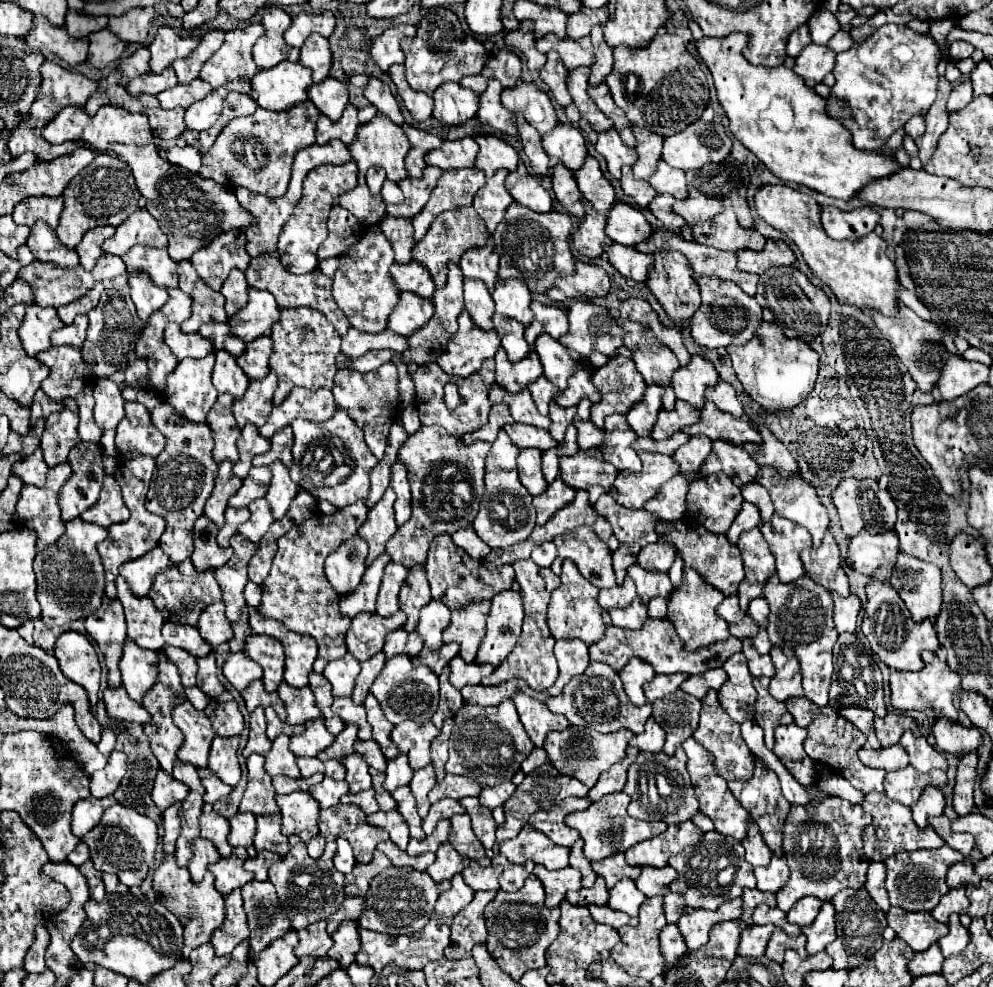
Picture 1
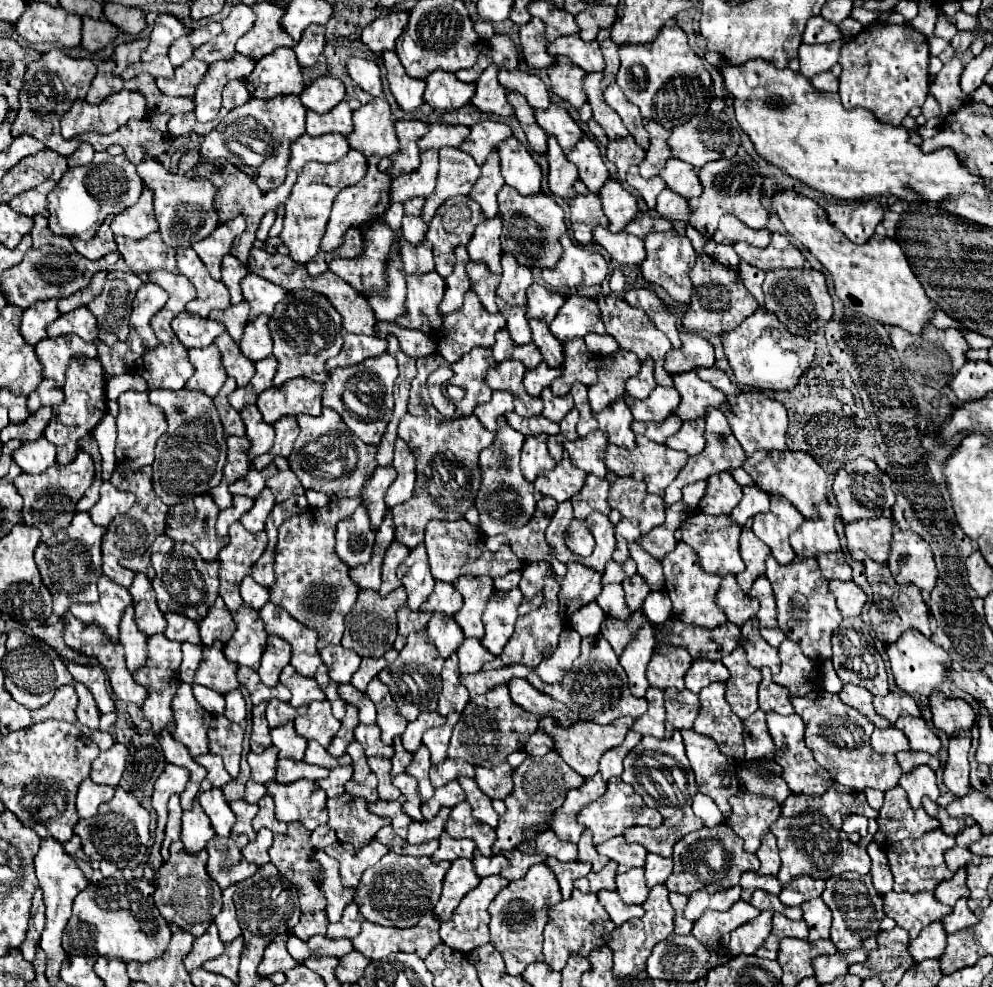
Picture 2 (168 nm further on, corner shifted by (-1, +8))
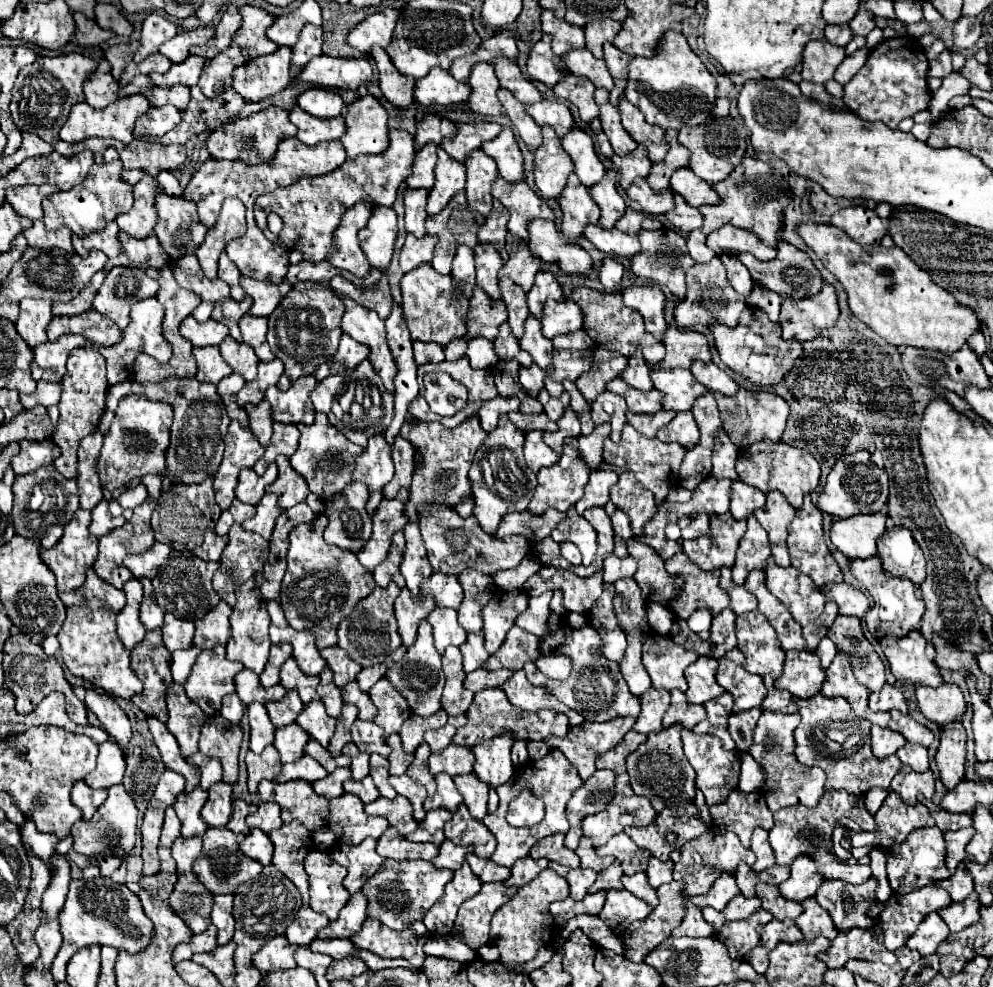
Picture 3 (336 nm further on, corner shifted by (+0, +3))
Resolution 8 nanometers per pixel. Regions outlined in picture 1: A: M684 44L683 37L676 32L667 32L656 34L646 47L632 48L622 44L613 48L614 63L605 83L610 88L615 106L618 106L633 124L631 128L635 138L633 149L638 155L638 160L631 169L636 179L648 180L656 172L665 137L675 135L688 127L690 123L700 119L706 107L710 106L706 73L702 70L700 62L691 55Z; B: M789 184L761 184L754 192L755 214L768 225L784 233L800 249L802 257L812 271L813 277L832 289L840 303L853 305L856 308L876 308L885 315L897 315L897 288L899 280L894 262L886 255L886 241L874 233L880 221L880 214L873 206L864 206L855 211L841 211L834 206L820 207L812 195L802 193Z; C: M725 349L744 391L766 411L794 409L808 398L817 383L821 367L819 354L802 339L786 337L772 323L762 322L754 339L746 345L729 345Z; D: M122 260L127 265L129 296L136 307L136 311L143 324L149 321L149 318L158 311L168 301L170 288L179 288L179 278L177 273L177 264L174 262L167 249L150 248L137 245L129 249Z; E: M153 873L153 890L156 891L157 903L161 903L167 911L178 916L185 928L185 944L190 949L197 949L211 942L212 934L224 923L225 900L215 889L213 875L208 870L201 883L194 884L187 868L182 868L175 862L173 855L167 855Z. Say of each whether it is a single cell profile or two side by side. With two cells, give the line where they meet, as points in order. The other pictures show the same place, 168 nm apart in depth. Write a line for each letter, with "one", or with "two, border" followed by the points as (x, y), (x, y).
A: two, border (633, 126), (644, 127), (663, 138)
B: two, border (821, 207), (821, 225), (831, 238), (857, 238), (872, 232)
C: one
D: two, border (128, 273), (142, 269), (159, 286), (167, 290)
E: one

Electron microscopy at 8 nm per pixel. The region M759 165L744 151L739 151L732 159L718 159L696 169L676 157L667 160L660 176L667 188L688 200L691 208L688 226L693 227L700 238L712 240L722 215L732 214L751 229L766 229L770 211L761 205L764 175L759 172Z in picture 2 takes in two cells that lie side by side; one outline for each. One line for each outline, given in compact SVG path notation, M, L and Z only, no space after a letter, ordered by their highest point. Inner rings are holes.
M739 151L732 159L710 161L698 169L703 193L699 198L688 200L691 208L688 226L693 227L700 238L712 240L722 215L732 214L751 229L766 229L770 211L761 205L764 175L759 172L759 165L744 151Z
M670 157L667 160L660 176L668 189L682 195L687 200L699 198L703 193L703 186L696 167L692 167L690 163L685 163L676 157Z

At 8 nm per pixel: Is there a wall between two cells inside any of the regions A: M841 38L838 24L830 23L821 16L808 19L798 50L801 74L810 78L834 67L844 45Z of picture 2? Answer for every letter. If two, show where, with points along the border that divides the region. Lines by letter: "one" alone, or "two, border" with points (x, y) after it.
A: two, border (840, 40), (821, 43), (802, 42)

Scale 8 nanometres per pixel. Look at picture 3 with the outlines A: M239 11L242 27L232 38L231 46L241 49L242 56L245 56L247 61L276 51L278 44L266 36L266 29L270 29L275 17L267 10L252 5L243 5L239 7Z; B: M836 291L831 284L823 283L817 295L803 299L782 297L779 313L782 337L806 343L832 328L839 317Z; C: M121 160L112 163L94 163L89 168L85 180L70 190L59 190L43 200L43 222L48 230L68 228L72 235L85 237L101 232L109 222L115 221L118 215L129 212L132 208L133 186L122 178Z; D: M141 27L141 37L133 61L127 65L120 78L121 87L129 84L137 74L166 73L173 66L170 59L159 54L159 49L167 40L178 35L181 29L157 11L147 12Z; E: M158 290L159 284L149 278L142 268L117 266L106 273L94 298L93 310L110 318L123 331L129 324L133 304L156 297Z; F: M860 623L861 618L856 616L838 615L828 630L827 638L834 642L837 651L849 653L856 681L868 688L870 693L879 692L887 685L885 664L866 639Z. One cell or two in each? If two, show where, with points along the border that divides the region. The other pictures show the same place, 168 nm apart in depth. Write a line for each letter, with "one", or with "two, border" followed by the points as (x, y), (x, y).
A: one
B: one
C: one
D: two, border (158, 53), (148, 55), (139, 62), (133, 61)
E: one
F: one

